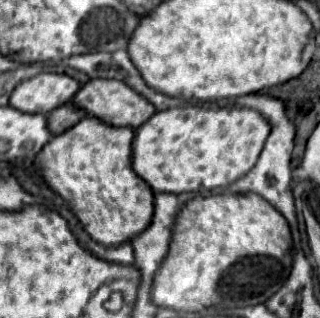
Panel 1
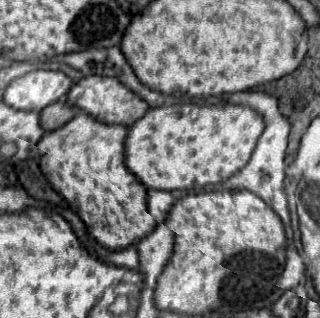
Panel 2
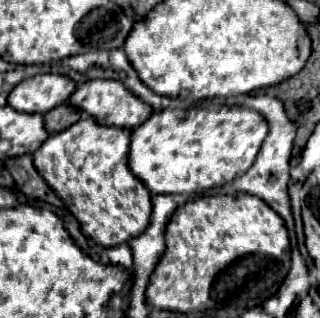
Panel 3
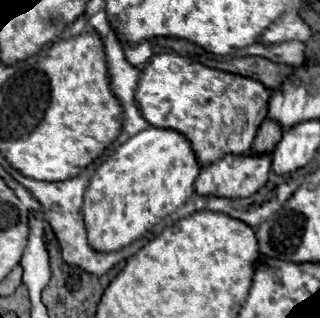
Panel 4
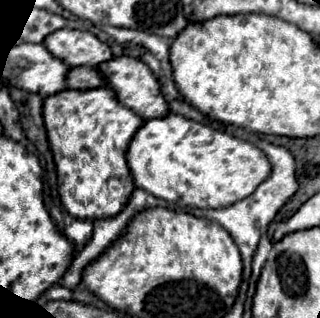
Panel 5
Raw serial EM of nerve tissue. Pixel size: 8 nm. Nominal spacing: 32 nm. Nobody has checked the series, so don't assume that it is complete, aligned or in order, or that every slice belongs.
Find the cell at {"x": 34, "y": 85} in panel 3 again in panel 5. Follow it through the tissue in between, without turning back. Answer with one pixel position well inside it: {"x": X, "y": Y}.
{"x": 74, "y": 48}

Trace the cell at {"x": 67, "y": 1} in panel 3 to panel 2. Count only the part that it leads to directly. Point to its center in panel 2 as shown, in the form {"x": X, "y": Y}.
{"x": 26, "y": 14}

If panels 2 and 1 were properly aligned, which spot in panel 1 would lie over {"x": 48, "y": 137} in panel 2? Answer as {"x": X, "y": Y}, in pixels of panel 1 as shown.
{"x": 54, "y": 140}

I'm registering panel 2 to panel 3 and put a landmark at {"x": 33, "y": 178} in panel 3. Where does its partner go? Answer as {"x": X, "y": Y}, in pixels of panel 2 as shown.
{"x": 39, "y": 181}

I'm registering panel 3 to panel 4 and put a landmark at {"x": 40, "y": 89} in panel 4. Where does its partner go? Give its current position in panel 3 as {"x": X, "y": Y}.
{"x": 220, "y": 284}

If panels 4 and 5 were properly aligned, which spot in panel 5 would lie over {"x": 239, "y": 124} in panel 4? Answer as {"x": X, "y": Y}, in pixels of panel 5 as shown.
{"x": 89, "y": 109}

